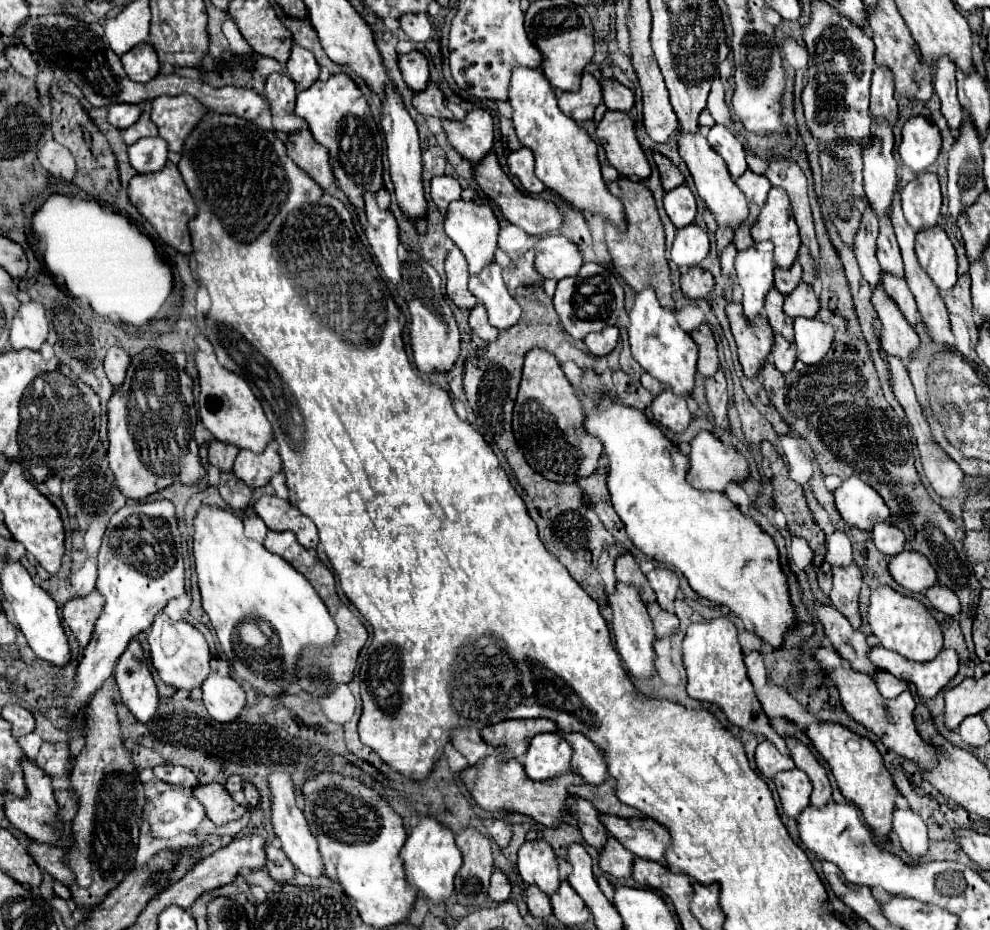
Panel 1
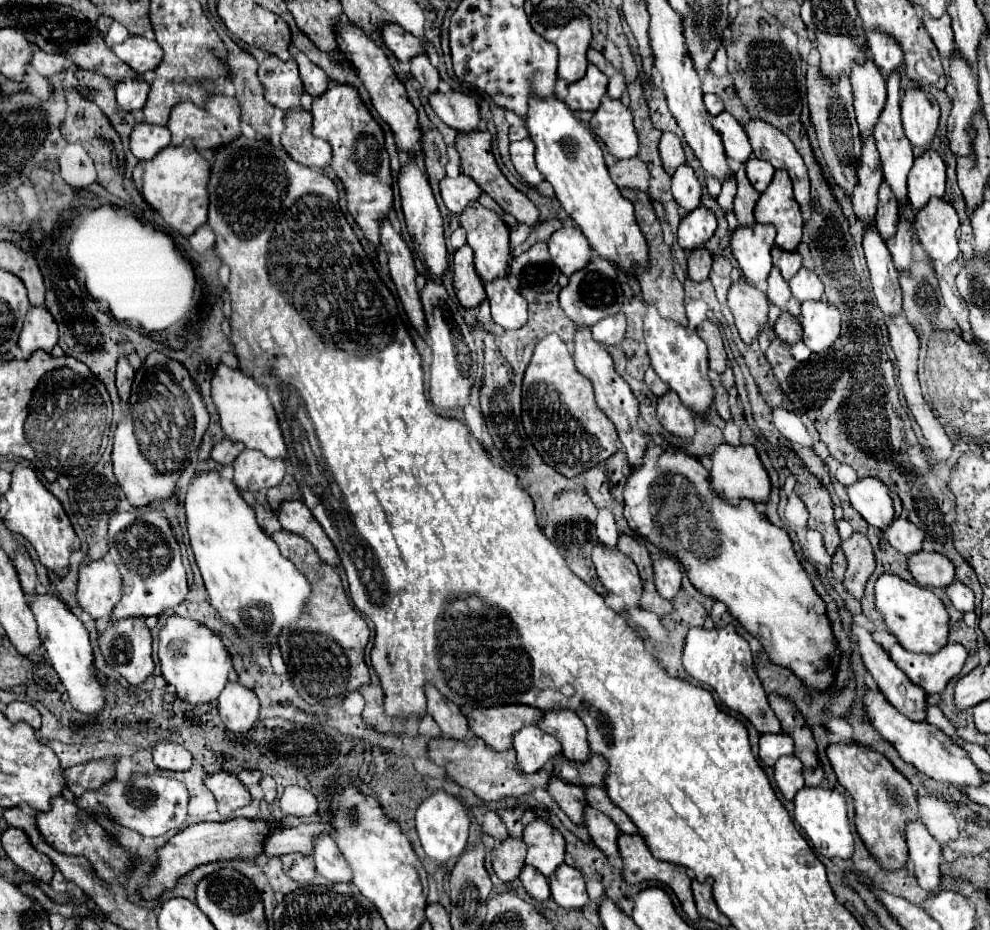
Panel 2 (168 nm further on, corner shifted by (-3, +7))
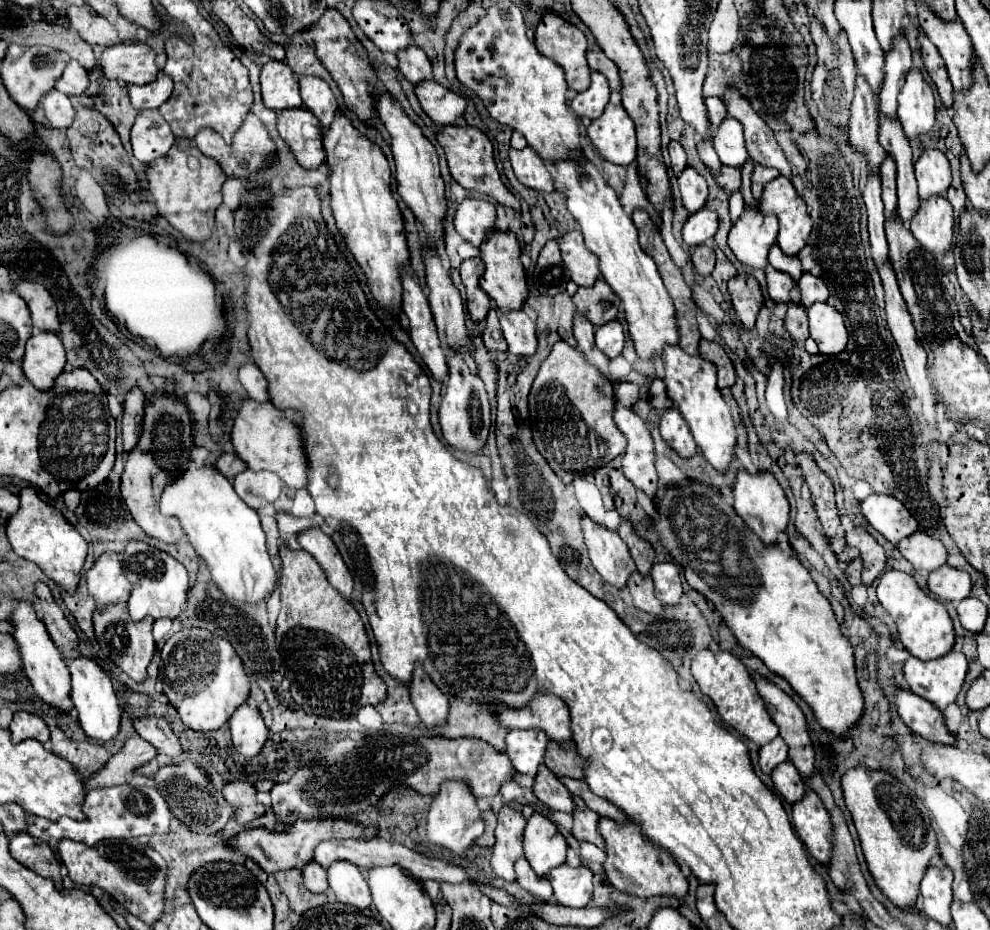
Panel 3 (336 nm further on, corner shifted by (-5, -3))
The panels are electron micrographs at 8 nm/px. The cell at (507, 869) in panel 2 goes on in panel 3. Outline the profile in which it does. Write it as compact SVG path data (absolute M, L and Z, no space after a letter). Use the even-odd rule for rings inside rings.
M501 807L497 813L497 829L495 829L495 847L493 847L493 857L491 857L491 867L493 871L507 879L515 879L515 861L523 855L523 829L525 829L525 819L521 811L515 811L511 807Z

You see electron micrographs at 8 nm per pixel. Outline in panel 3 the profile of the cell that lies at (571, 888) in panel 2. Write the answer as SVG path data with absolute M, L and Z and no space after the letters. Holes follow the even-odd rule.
M567 863L553 867L547 873L547 879L553 885L553 903L565 907L587 907L593 895L593 873L585 865L571 867Z

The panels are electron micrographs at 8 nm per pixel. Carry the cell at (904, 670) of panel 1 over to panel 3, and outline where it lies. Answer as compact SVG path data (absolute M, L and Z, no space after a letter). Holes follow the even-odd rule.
M951 651L933 661L919 661L917 657L909 657L905 661L903 675L915 695L931 701L943 711L947 705L955 703L963 687L967 659L957 651Z

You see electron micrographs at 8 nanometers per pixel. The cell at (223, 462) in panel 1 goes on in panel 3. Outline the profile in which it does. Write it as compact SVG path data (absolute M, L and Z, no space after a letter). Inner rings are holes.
M223 453L223 455L217 459L215 467L217 467L227 479L233 479L239 471L245 471L245 469L247 469L247 465L245 465L237 455L231 455L231 453Z

